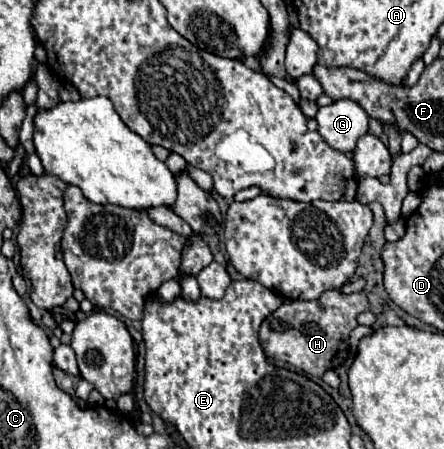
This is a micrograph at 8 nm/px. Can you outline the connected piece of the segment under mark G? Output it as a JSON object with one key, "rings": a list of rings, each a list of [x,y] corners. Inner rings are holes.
{"rings":[[[350,99],[334,101],[328,107],[320,107],[316,121],[322,139],[340,153],[352,153],[358,139],[368,133],[366,111]]]}

